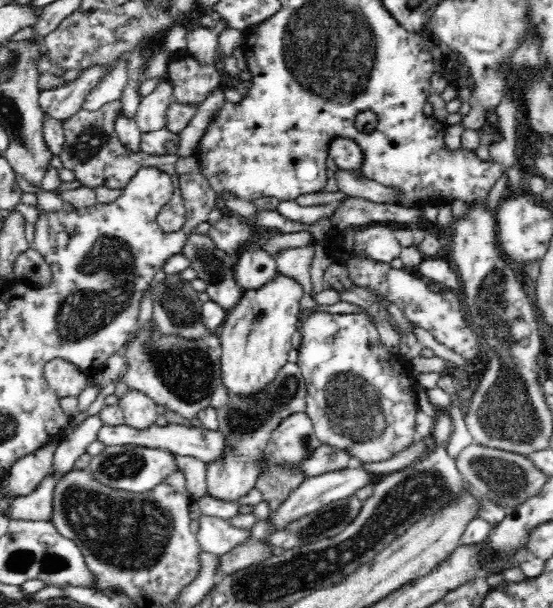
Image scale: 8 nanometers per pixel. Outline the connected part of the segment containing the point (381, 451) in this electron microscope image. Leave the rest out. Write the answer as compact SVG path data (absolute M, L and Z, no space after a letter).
M313 312L298 328L302 342L297 350L300 371L306 382L306 414L322 444L349 451L354 462L381 462L413 444L417 385L409 362L390 352L380 342L378 328L365 314L330 314Z

